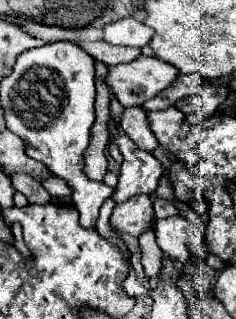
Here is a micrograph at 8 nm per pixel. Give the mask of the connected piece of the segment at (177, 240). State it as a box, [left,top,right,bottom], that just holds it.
[155,214,189,264]

